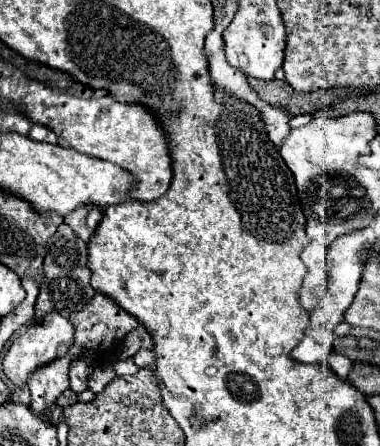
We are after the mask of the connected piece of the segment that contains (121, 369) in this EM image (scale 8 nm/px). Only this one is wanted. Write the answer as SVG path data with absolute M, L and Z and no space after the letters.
M132 358L119 360L114 366L114 370L118 376L133 375L140 369L141 368L134 363Z

